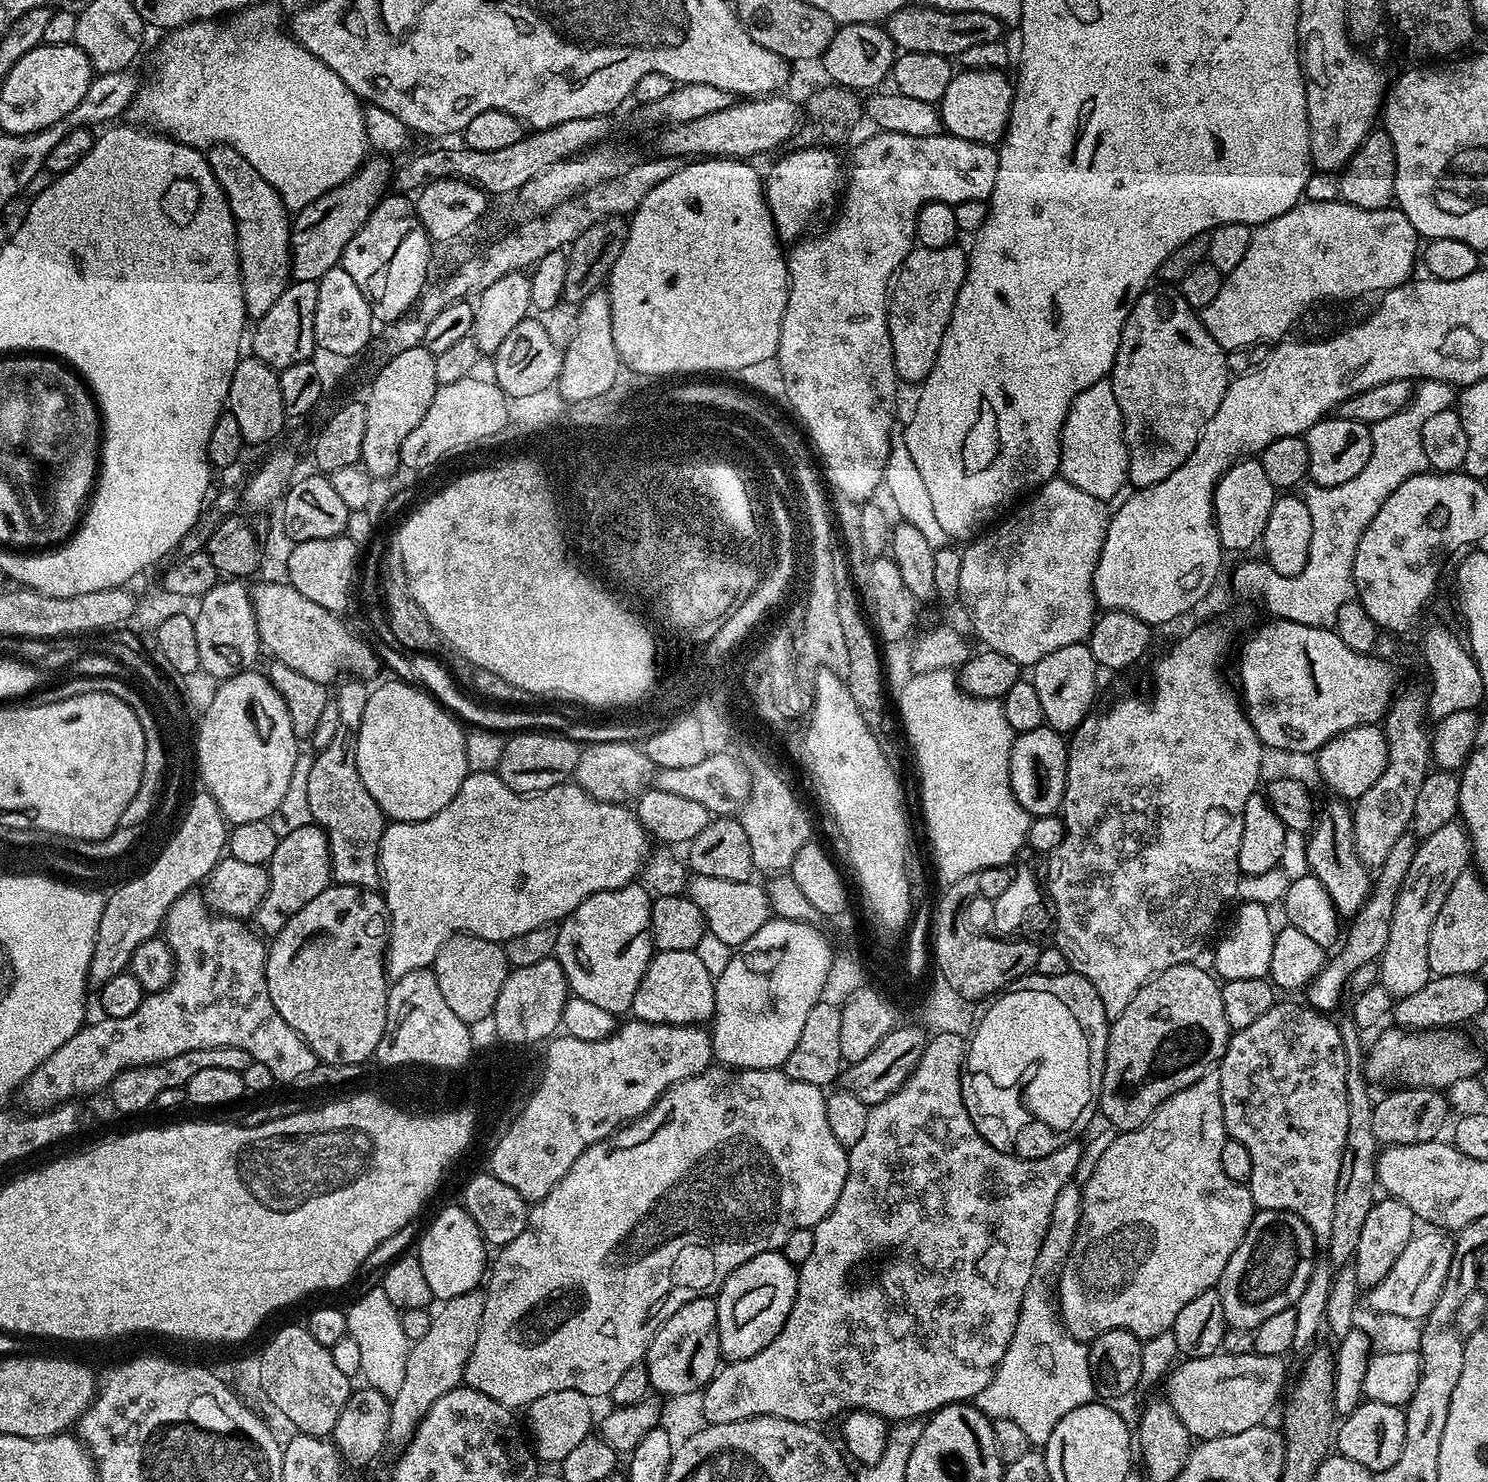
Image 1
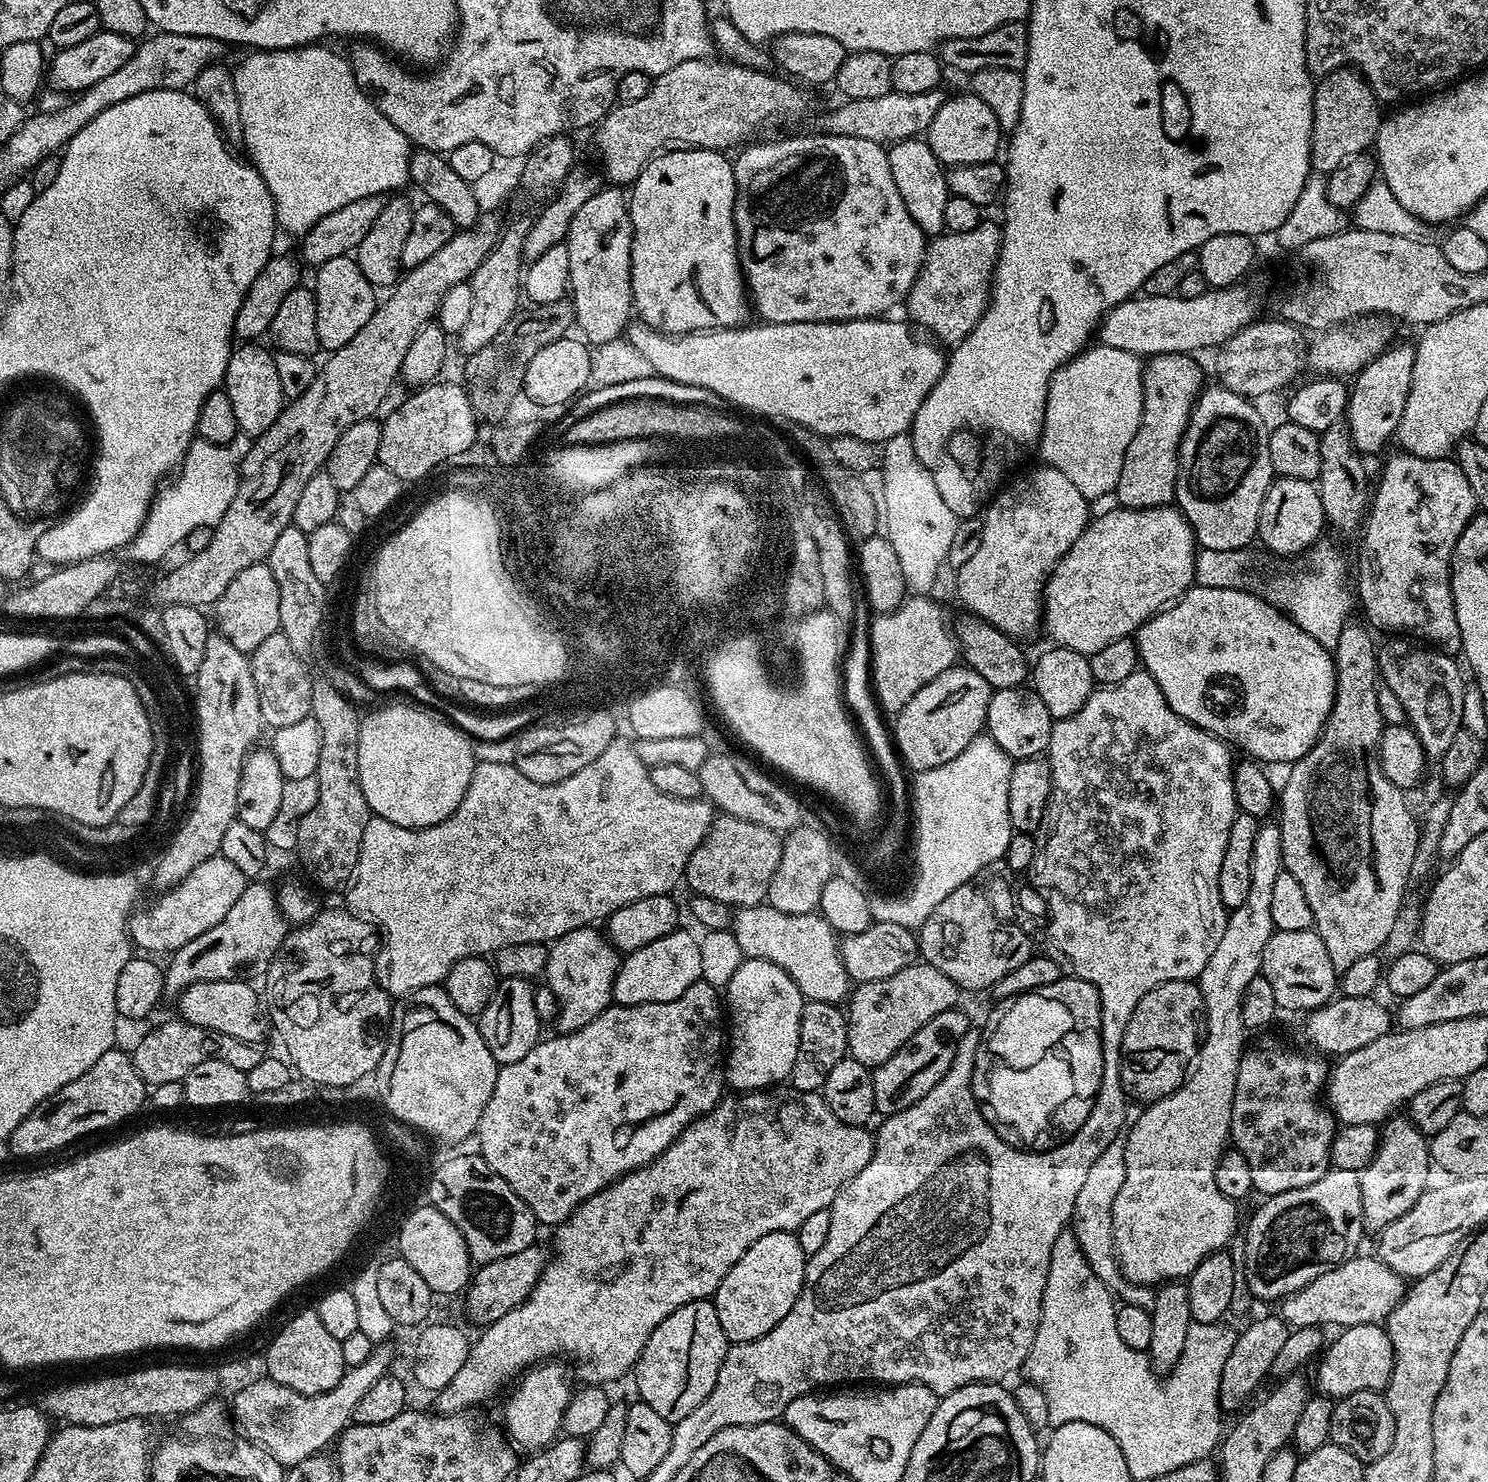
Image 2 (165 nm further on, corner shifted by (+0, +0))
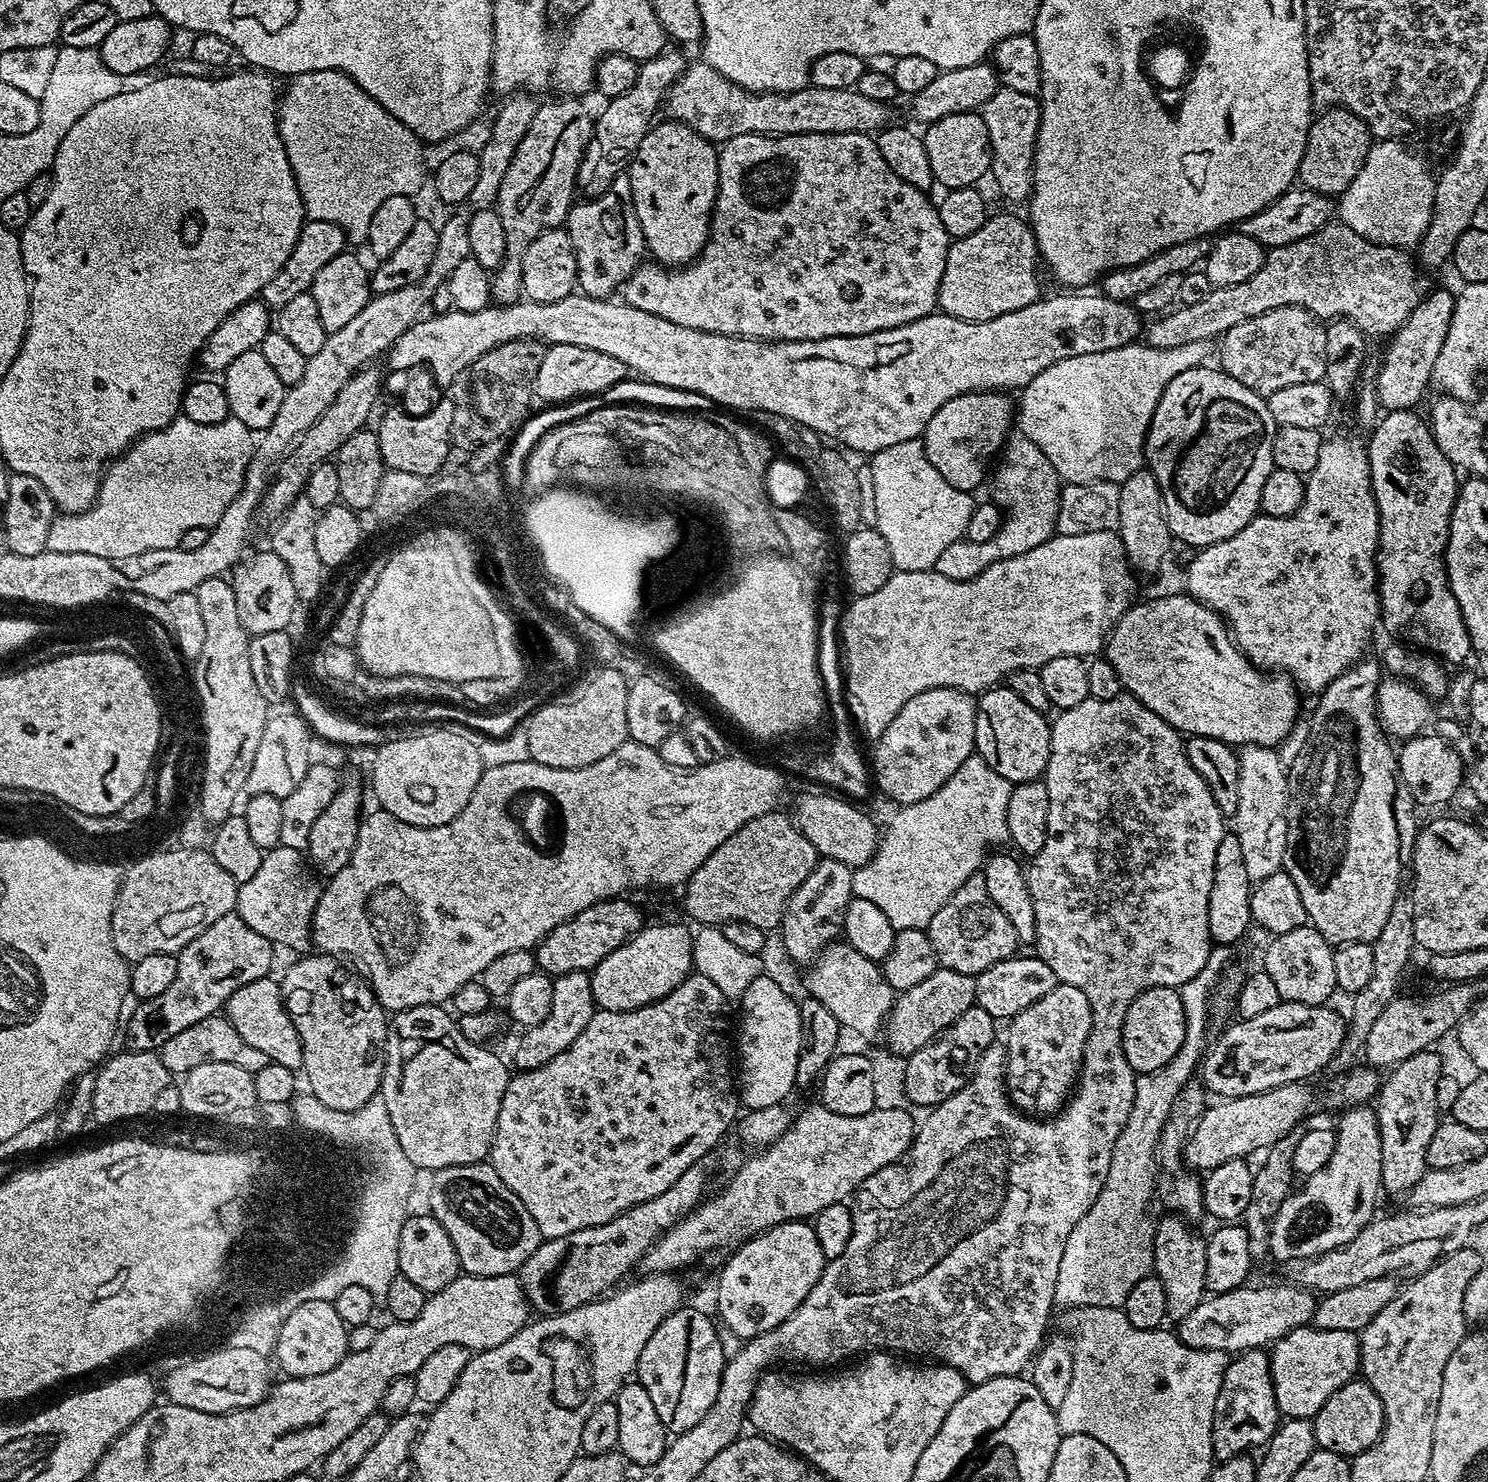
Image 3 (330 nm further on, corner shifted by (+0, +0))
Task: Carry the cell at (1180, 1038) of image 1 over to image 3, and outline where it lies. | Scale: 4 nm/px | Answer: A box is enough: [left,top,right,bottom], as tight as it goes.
[1122,988,1186,1072]

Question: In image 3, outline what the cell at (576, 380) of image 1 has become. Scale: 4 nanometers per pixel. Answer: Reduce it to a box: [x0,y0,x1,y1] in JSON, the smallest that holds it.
[566,174,646,298]

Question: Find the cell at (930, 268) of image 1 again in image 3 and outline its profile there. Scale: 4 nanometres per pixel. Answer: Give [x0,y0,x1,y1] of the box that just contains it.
[936,214,1041,324]

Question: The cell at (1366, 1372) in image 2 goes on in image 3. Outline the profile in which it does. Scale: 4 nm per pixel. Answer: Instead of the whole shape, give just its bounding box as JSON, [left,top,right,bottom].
[1270,1328,1360,1420]

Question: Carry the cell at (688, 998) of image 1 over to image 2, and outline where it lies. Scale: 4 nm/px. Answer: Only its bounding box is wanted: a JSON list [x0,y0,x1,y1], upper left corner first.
[612,930,702,1004]

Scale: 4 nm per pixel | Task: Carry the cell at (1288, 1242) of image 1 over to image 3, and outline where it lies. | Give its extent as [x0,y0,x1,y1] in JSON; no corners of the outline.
[1268,1106,1382,1262]

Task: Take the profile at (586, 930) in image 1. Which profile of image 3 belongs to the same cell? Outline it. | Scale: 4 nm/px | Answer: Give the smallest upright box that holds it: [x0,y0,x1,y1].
[511,973,598,1072]

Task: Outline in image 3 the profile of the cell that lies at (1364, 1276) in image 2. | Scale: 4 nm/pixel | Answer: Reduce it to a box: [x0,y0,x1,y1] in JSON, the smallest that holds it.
[1178,1282,1317,1354]

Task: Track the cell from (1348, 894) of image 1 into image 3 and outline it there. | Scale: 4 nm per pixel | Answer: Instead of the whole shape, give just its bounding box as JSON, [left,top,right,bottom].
[1283,658,1418,946]

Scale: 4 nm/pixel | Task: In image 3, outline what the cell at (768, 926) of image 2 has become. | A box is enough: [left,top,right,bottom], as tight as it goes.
[804,942,894,1040]

